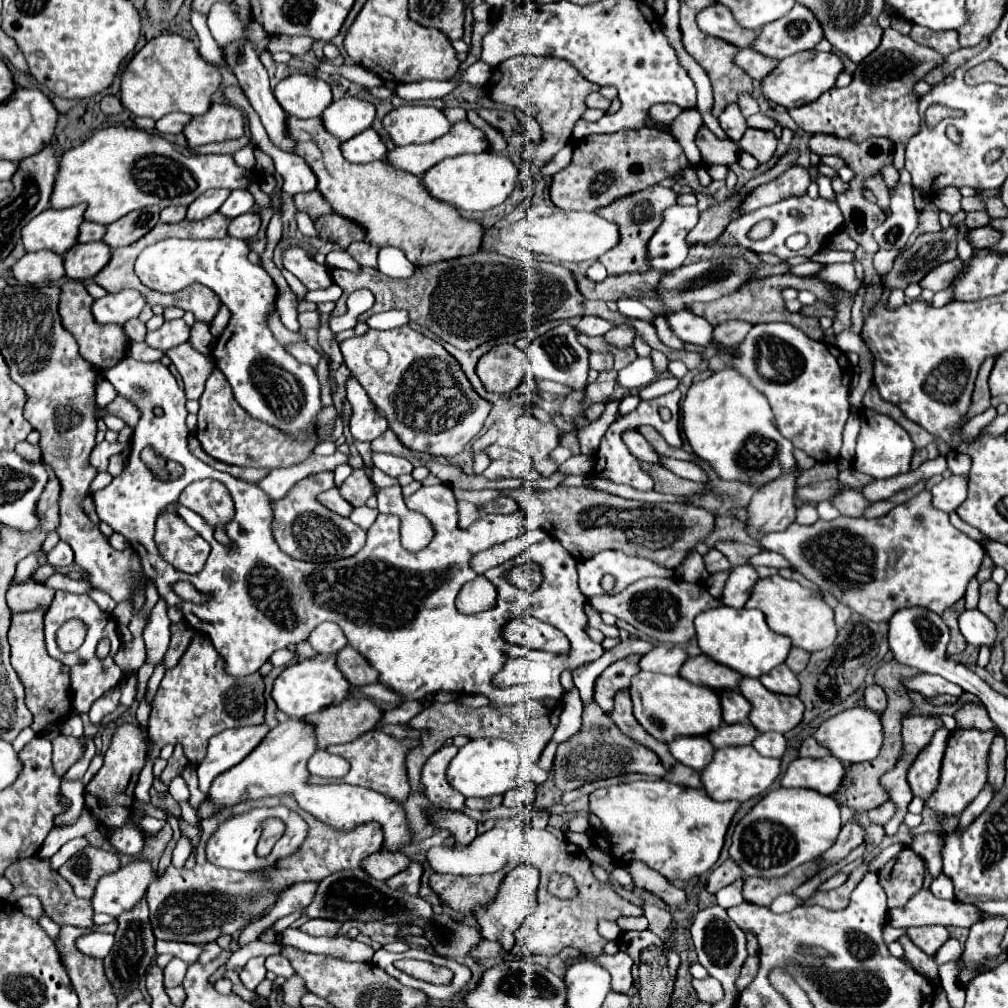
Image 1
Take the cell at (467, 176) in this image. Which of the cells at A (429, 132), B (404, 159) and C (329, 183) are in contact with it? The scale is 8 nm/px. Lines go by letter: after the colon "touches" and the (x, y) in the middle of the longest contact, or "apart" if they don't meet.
A: apart
B: touches (439, 162)
C: touches (433, 196)

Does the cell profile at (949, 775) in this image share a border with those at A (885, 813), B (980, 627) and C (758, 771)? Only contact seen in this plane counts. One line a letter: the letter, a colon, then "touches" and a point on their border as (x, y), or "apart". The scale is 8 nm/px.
A: apart
B: apart
C: apart

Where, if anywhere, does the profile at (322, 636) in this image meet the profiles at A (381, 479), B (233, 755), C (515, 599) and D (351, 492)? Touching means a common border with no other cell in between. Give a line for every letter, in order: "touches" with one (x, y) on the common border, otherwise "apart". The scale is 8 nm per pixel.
A: apart
B: apart
C: touches (332, 622)
D: apart

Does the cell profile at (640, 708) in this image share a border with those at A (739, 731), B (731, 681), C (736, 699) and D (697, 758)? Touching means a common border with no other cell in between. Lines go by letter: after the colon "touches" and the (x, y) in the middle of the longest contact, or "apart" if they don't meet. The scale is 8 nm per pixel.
A: touches (714, 729)
B: touches (697, 684)
C: touches (720, 707)
D: touches (687, 735)

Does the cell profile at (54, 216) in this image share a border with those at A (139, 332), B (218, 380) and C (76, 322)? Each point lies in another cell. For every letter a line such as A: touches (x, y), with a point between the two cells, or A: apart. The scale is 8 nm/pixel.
A: apart
B: apart
C: apart

